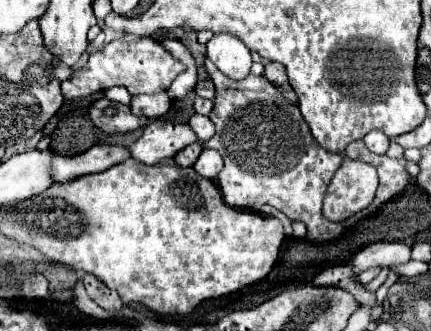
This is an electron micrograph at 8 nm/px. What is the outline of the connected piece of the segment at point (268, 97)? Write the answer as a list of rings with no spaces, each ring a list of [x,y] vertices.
[[[206,60],[204,66],[216,90],[213,109],[209,115],[216,126],[216,136],[204,142],[204,148],[214,148],[224,158],[224,168],[218,174],[218,184],[226,204],[234,208],[258,208],[262,204],[270,204],[284,212],[290,220],[294,218],[304,222],[308,228],[308,240],[328,242],[340,236],[346,228],[352,228],[358,221],[375,214],[384,202],[400,194],[410,182],[404,158],[388,158],[386,154],[378,156],[370,152],[362,140],[354,140],[348,144],[346,154],[354,160],[368,162],[378,170],[380,184],[375,198],[368,208],[345,221],[336,223],[324,218],[324,194],[336,168],[342,164],[342,154],[332,154],[320,148],[312,138],[298,106],[288,102],[280,94],[280,90],[264,76],[250,74],[248,78],[236,82],[226,78],[210,60]]]

